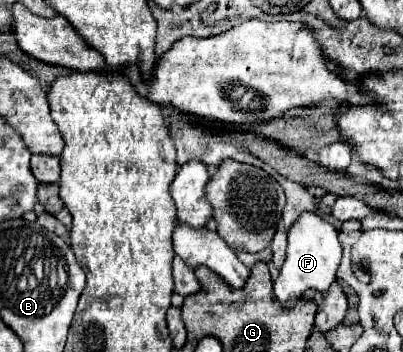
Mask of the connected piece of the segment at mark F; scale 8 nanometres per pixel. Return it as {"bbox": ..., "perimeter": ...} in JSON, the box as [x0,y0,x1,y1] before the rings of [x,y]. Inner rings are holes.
{"bbox":[275,212,343,308],"perimeter":[[[303,212],[297,222],[289,228],[289,246],[287,258],[281,266],[281,272],[275,280],[275,296],[285,308],[293,308],[297,300],[303,298],[303,292],[317,290],[327,292],[329,286],[337,280],[337,268],[341,264],[343,248],[337,238],[337,230],[323,218],[313,212]]]}

